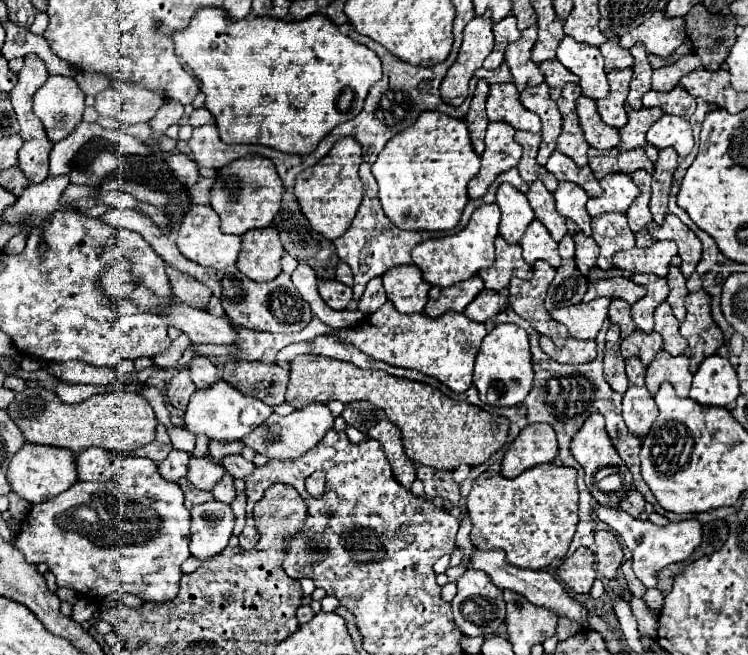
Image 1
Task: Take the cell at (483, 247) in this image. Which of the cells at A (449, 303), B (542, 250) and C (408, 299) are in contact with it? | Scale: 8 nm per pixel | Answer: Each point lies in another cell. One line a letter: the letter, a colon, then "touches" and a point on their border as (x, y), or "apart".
A: touches (454, 283)
B: apart
C: touches (421, 274)

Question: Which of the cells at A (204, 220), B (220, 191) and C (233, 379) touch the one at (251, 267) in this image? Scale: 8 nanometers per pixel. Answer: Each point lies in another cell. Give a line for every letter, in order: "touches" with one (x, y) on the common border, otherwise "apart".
A: touches (239, 250)
B: touches (255, 228)
C: apart

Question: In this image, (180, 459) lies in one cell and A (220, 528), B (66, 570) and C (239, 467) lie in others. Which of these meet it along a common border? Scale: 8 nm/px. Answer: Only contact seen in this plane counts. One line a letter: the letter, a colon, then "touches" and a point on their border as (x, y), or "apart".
A: apart
B: touches (163, 476)
C: apart

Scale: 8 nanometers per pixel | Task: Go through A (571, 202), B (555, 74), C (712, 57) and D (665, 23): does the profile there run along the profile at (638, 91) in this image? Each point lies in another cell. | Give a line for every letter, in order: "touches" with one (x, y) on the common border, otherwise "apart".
A: apart
B: apart
C: apart
D: touches (641, 43)

